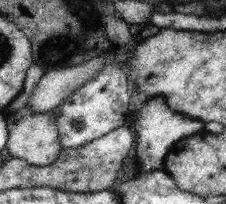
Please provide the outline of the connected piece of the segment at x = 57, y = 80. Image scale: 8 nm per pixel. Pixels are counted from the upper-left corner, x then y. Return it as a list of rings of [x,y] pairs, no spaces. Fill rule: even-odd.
[[[98,55],[78,66],[44,72],[24,107],[33,113],[54,111],[58,104],[80,88],[95,72],[103,69],[105,58]]]

